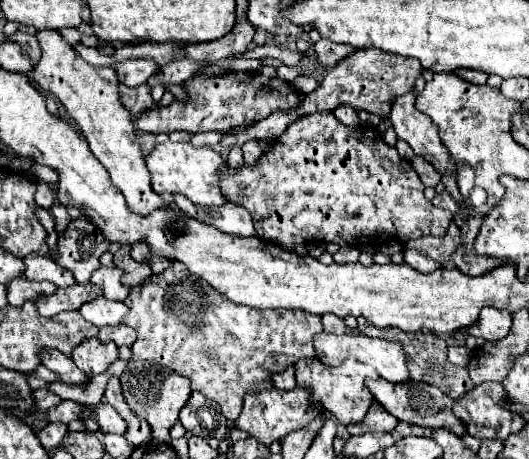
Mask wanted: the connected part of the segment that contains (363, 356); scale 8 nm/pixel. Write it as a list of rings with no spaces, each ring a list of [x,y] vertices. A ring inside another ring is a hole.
[[[320,332],[314,336],[314,350],[316,358],[324,364],[342,364],[346,358],[356,358],[360,362],[366,362],[376,368],[376,372],[388,380],[388,382],[406,382],[408,380],[408,368],[406,368],[406,354],[398,342],[388,342],[382,338],[370,338],[364,334],[330,334]]]

